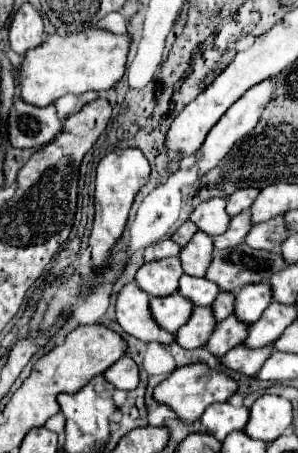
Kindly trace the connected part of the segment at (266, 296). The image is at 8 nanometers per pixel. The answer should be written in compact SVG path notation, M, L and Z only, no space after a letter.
M256 283L246 285L236 293L236 305L234 305L234 317L242 323L258 321L264 309L272 301L272 291L268 283Z

